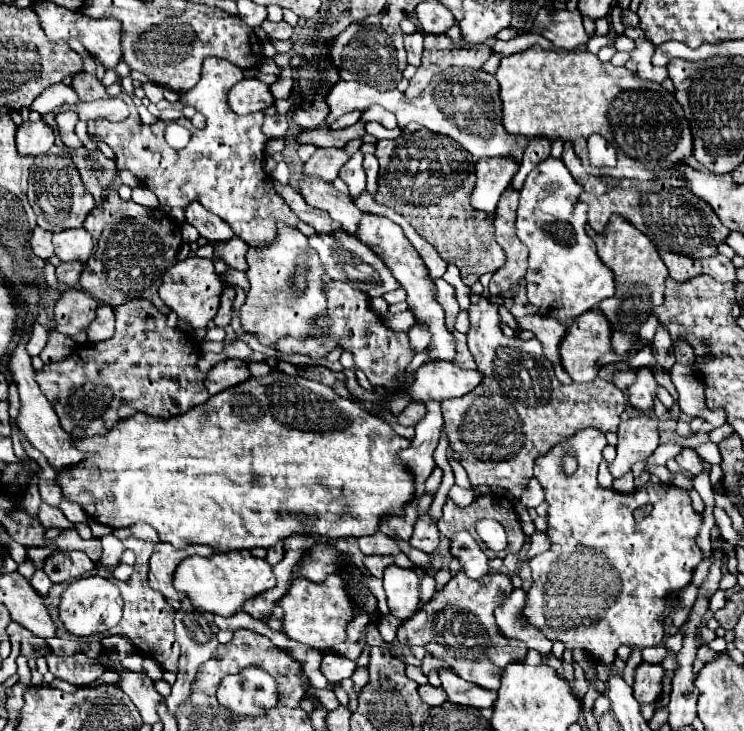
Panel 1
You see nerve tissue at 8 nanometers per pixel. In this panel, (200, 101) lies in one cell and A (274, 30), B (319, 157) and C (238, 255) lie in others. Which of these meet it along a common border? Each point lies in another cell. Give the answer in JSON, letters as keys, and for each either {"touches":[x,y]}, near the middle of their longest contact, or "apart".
{"A":"apart","B":"apart","C":{"touches":[242,239]}}

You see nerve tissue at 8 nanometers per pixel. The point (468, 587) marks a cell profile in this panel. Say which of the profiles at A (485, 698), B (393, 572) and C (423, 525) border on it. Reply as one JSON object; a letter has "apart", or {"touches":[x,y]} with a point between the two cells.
{"A":{"touches":[471,681]},"B":{"touches":[410,616]},"C":"apart"}

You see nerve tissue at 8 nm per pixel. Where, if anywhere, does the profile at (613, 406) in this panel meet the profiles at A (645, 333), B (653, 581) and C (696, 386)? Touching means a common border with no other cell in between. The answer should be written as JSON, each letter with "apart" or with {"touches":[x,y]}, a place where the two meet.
{"A":"apart","B":{"touches":[563,439]},"C":"apart"}

